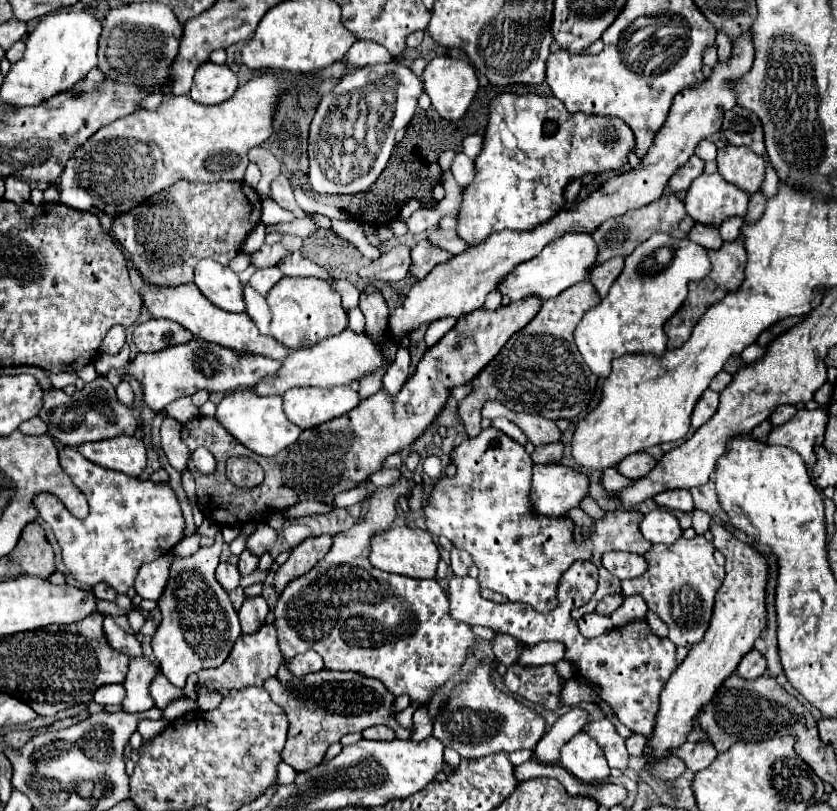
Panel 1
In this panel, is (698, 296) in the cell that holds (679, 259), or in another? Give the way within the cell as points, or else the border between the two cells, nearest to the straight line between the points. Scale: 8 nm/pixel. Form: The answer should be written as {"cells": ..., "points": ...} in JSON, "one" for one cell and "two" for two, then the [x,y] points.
{"cells":"two","points":[[667,321],[680,309],[680,306],[682,306],[687,298],[689,283],[691,281],[703,280],[710,274],[711,264],[707,257],[707,249]]}

